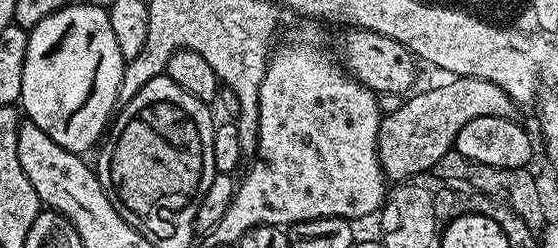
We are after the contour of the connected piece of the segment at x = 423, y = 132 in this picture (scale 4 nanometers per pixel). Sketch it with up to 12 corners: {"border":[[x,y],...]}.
{"border":[[452,77],[383,114],[389,182],[435,170],[470,119],[512,117],[496,83]]}

